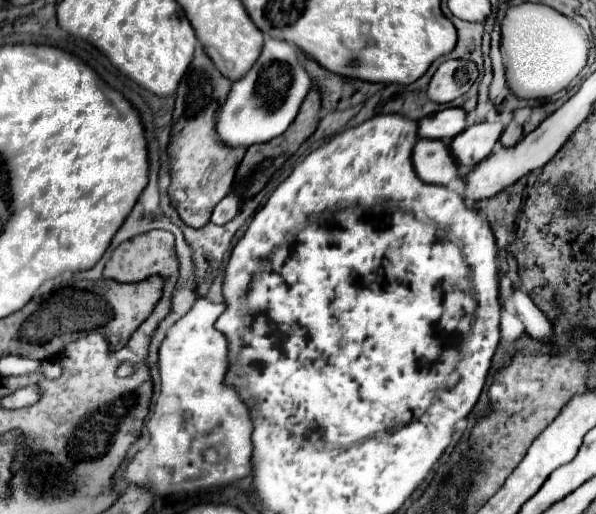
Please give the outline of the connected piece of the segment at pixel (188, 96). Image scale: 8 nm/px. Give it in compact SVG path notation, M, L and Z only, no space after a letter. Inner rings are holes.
M198 45L194 59L178 85L174 127L170 135L170 171L174 173L174 187L184 191L184 201L178 203L178 213L190 227L204 227L210 221L216 203L230 191L236 169L246 153L244 147L228 147L216 135L216 111L230 91L230 79L224 77Z

